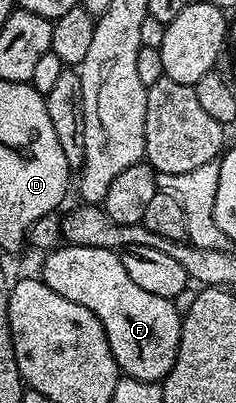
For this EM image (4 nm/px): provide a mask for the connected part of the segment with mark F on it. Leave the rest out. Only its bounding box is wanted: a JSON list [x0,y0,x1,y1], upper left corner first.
[41,245,183,383]

